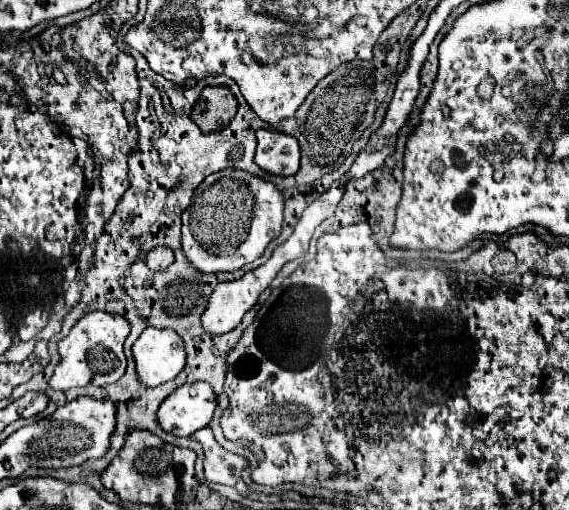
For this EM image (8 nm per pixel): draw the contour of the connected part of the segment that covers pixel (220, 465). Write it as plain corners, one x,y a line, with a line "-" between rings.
206,426
204,430
198,430
192,438
196,438
204,446
204,454
206,454
204,474
210,482
228,484
228,486
236,486
236,484
244,482
242,472
244,472
244,468
248,468
248,460
238,456
238,454
224,450
214,440
210,426

